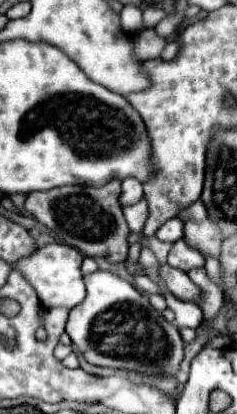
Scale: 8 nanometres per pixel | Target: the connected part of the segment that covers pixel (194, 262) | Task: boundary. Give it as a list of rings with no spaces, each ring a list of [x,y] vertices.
[[[177,240],[169,252],[169,264],[183,270],[183,272],[189,272],[191,268],[203,268],[205,266],[205,258],[191,252],[191,248],[187,248],[183,244],[183,240]]]

